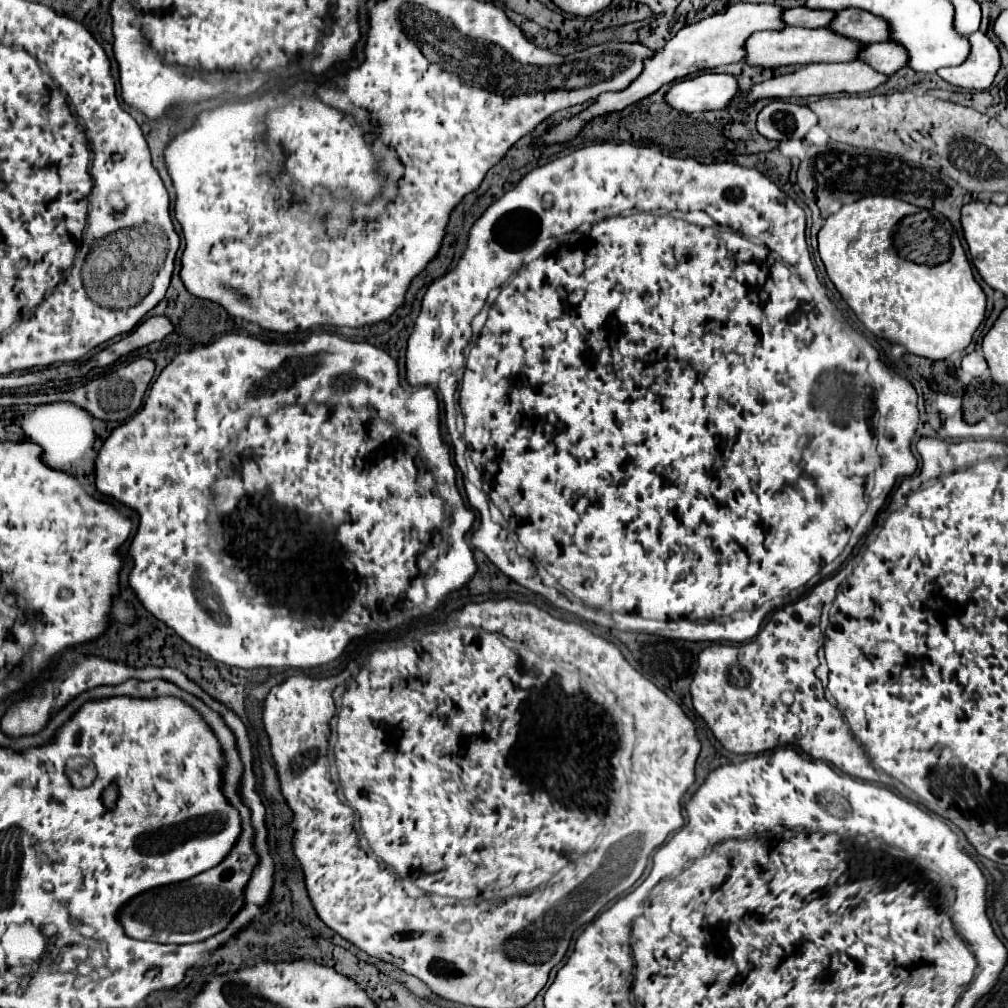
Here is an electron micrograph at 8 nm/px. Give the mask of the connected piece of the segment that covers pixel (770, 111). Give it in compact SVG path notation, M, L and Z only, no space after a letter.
M775 99L757 115L757 131L773 141L803 139L817 125L817 115L807 105Z

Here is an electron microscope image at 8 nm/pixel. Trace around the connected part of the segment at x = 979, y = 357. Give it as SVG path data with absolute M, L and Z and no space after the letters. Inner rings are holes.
M981 345L973 352L967 354L959 367L957 374L965 386L977 377L989 377L987 375L988 365L984 359Z

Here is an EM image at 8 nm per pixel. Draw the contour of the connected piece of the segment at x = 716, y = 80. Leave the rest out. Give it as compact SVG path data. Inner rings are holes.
M701 73L691 79L677 81L667 93L667 101L677 111L711 111L725 109L737 95L737 79L727 73Z

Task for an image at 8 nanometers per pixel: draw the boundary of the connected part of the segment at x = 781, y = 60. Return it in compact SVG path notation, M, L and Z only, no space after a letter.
M785 27L783 31L757 31L747 39L747 57L745 61L759 67L781 67L793 63L835 63L835 61L853 61L861 53L861 41L841 37L831 33L831 29L803 29L803 27Z

